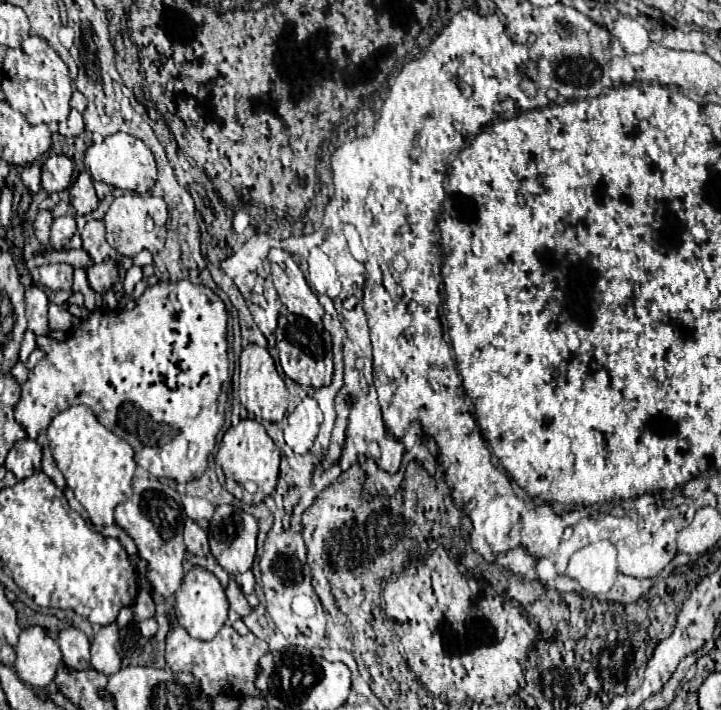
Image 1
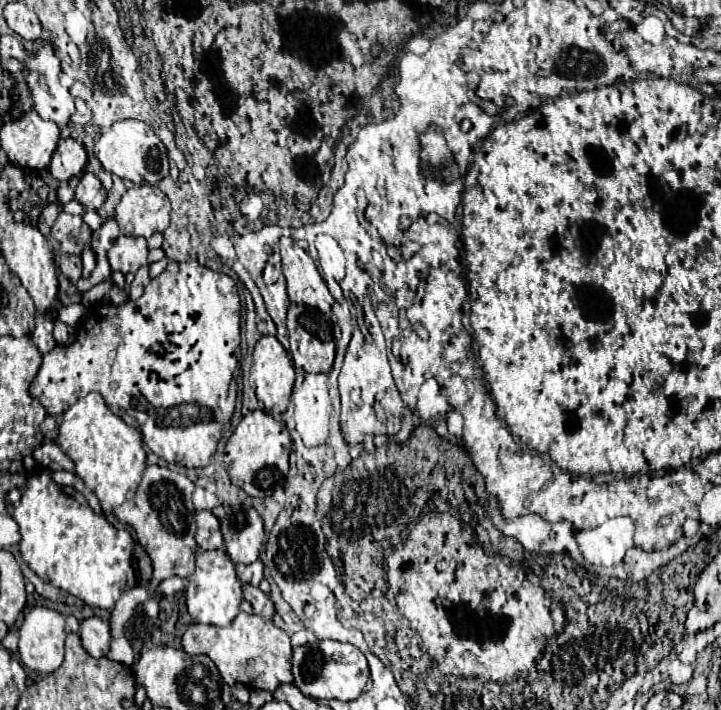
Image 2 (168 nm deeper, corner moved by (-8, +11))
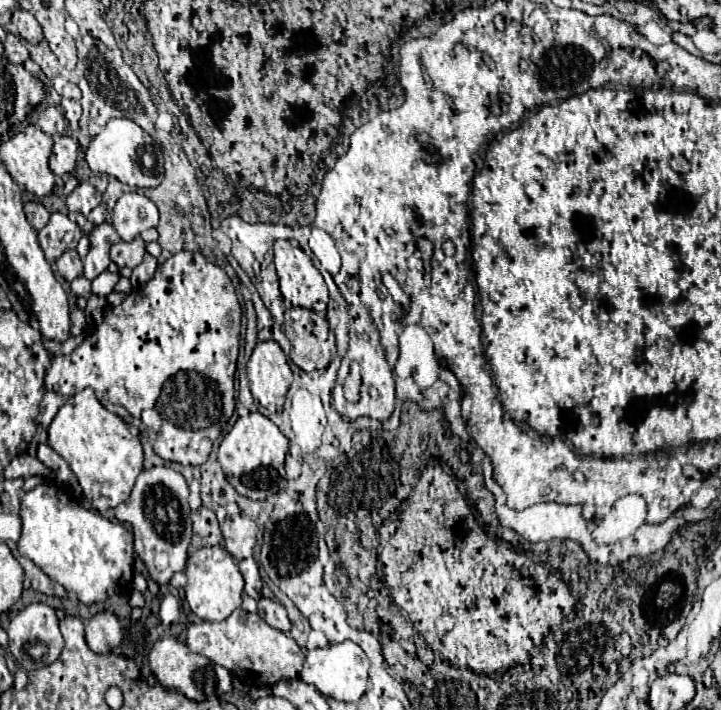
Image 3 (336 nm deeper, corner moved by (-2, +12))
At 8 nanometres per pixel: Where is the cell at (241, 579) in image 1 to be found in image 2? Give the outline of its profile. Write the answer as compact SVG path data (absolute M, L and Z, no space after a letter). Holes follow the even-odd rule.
M256 561L256 563L246 565L242 573L244 573L244 577L240 575L242 581L248 581L250 585L256 585L258 587L258 583L262 581L262 561Z

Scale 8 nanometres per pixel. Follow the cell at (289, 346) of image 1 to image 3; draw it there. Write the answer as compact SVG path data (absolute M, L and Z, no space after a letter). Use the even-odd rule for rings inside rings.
M306 308L286 310L284 334L288 336L292 350L290 360L304 372L322 370L332 360L334 332L328 326L328 320Z

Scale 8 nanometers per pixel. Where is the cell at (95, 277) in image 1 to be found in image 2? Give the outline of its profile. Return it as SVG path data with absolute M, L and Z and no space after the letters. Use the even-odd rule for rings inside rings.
M118 237L108 251L108 263L112 271L136 273L142 265L148 265L148 247L144 237Z

